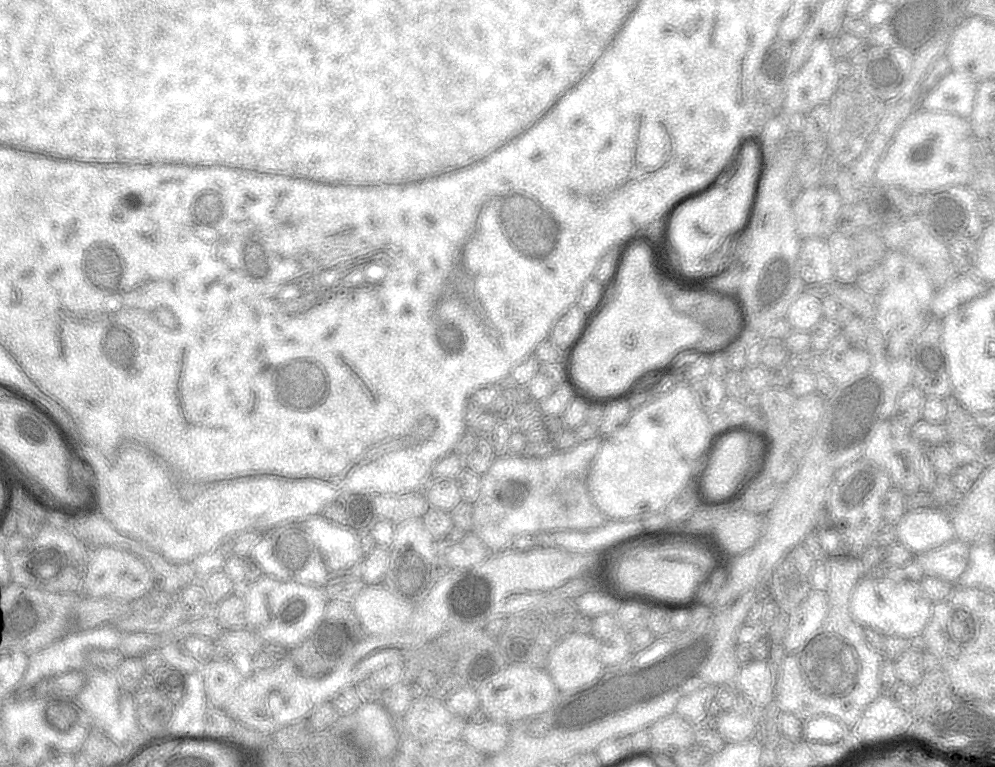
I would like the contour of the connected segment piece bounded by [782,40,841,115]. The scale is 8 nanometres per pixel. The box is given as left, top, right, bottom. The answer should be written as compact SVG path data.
M823 40L811 52L805 64L785 80L784 113L810 112L815 106L829 103L841 78L831 55L833 40Z

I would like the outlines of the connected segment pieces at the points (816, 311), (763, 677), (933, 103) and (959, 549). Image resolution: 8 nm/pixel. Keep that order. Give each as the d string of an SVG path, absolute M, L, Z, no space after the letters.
M806 293L795 298L785 315L793 330L800 331L810 331L822 318L822 300Z
M754 660L739 670L739 683L756 709L762 710L771 700L771 672L766 660Z
M950 71L922 99L921 108L932 112L946 112L969 119L974 107L978 83L969 77Z
M958 539L914 555L925 576L955 583L965 572L970 557L970 545Z

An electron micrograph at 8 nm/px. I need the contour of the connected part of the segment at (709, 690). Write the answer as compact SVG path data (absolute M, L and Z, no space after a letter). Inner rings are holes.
M717 685L701 687L683 697L677 703L675 713L694 725L701 725L707 715L709 703L714 699Z

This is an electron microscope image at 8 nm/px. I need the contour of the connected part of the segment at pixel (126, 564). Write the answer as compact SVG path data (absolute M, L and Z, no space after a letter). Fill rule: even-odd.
M102 547L90 553L88 570L82 584L84 596L113 597L134 601L153 588L155 588L154 581L150 572L131 553L114 547Z

